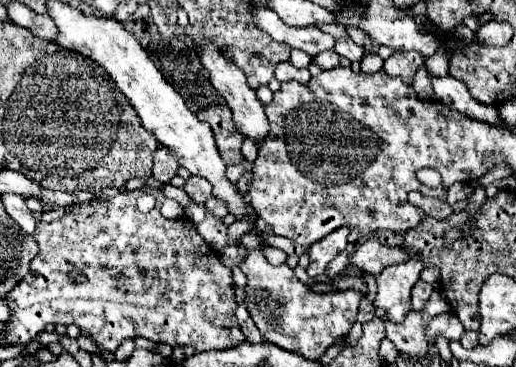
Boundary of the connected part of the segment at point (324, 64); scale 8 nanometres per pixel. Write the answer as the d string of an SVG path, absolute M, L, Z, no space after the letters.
M323 51L323 53L315 55L315 57L313 57L313 63L315 63L317 67L321 67L323 71L327 71L327 69L335 69L337 65L339 65L339 67L349 67L349 65L351 65L349 59L337 55L335 51Z

